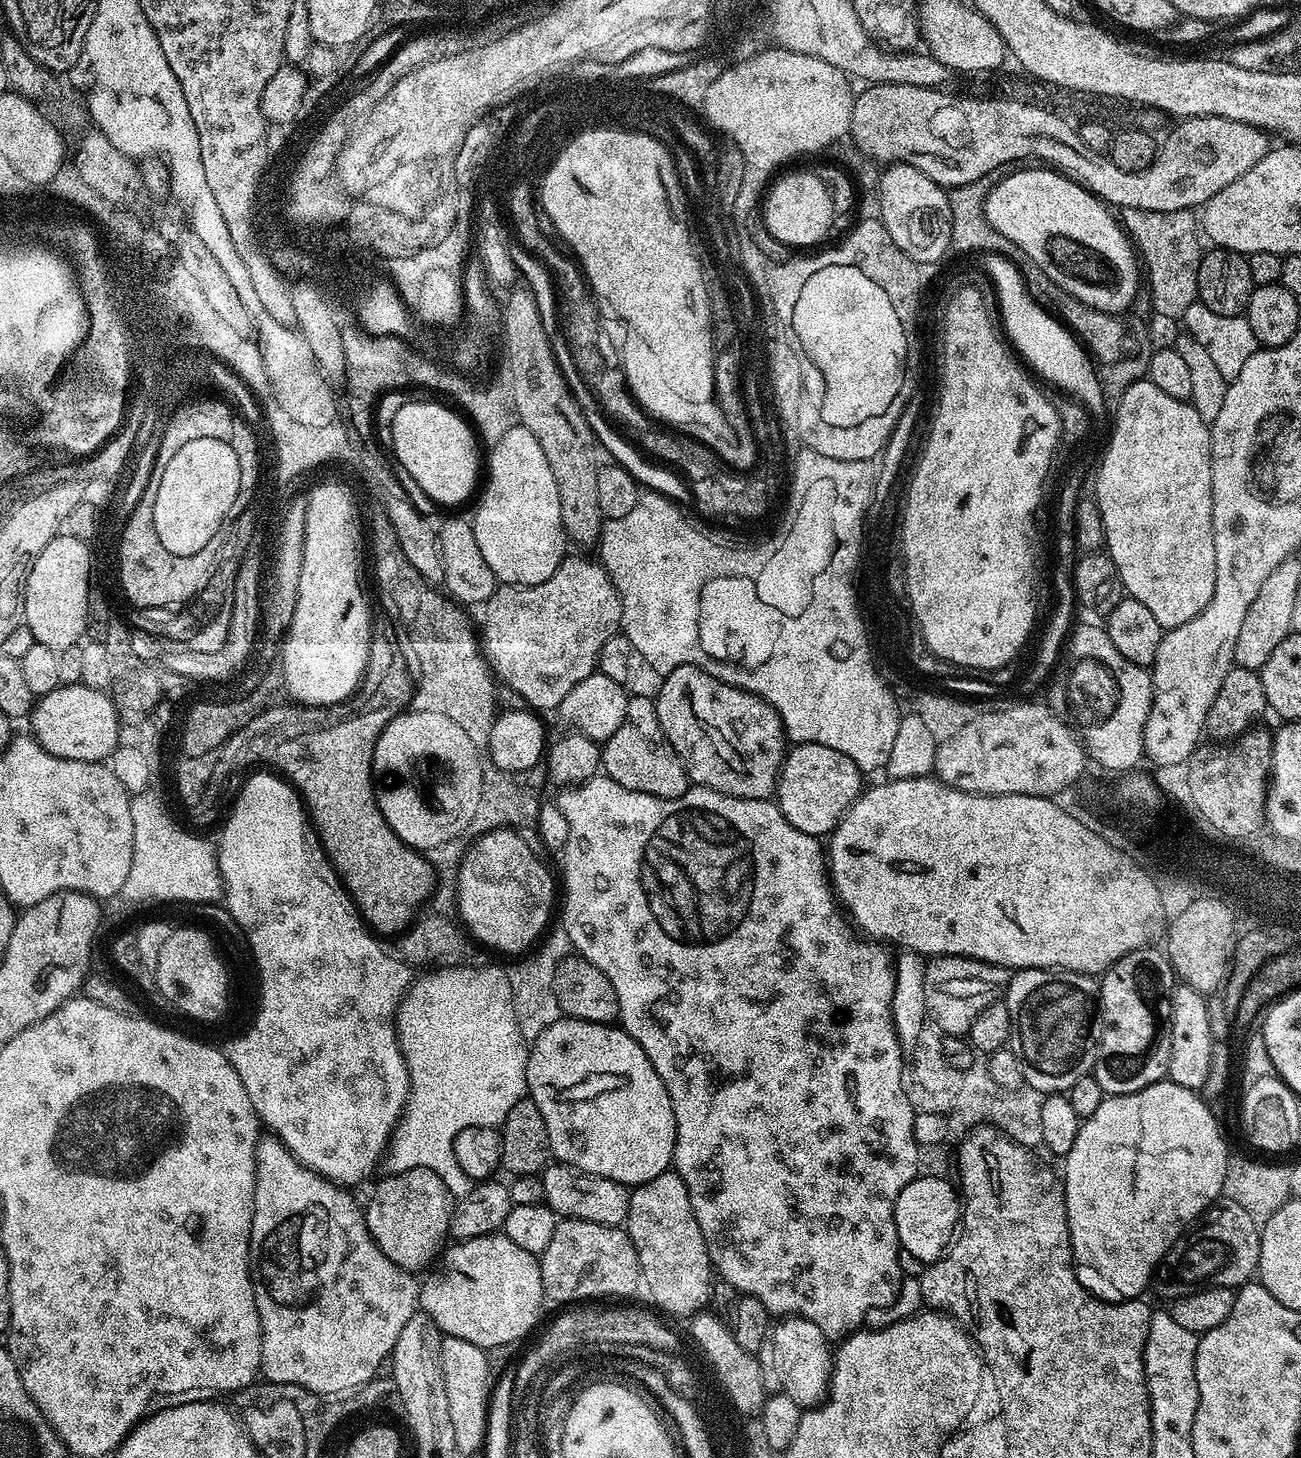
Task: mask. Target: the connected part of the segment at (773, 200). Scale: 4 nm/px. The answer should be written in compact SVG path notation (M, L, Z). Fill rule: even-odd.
M796 172L793 174L793 176L782 177L776 185L775 183L773 183L771 187L767 189L766 199L763 201L762 204L762 213L764 216L765 226L768 227L768 230L770 234L773 235L773 238L780 240L781 243L787 246L794 246L794 244L797 244L798 247L804 248L807 246L807 244L816 244L819 242L820 239L823 238L824 235L827 234L828 231L833 231L834 228L834 217L832 215L832 203L830 202L830 194L826 194L826 186L822 186L819 175L813 173L811 176L811 174L808 172Z

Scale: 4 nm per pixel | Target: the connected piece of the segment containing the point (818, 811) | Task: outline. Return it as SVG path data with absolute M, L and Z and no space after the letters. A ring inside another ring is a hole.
M798 744L789 747L784 753L780 777L776 779L774 802L782 810L786 822L794 826L794 830L824 838L835 830L846 810L860 796L860 779L860 767L846 758L846 754L830 750L830 746Z

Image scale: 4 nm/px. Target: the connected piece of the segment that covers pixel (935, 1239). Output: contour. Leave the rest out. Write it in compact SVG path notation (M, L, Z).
M920 1174L916 1179L911 1180L898 1194L896 1205L894 1206L894 1226L900 1239L900 1247L905 1253L908 1252L916 1260L921 1260L921 1265L927 1266L935 1264L941 1256L947 1253L954 1237L958 1232L958 1225L962 1220L962 1200L957 1189L948 1180L943 1180L940 1174Z

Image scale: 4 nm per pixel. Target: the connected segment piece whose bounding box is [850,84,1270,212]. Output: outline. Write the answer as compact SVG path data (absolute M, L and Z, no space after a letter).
M868 84L865 92L852 101L852 126L850 140L861 148L863 155L880 166L905 164L922 170L943 189L966 186L978 182L978 178L992 176L999 168L1019 165L1021 162L1039 162L1087 188L1097 200L1116 210L1174 210L1199 209L1218 190L1230 186L1246 170L1257 164L1270 151L1269 133L1246 122L1234 122L1217 116L1189 116L1159 145L1154 162L1146 170L1131 172L1114 166L1111 155L1090 150L1082 142L1077 125L1063 120L1048 106L1033 104L1027 100L979 100L976 96L951 96L940 88L923 88L909 84Z

